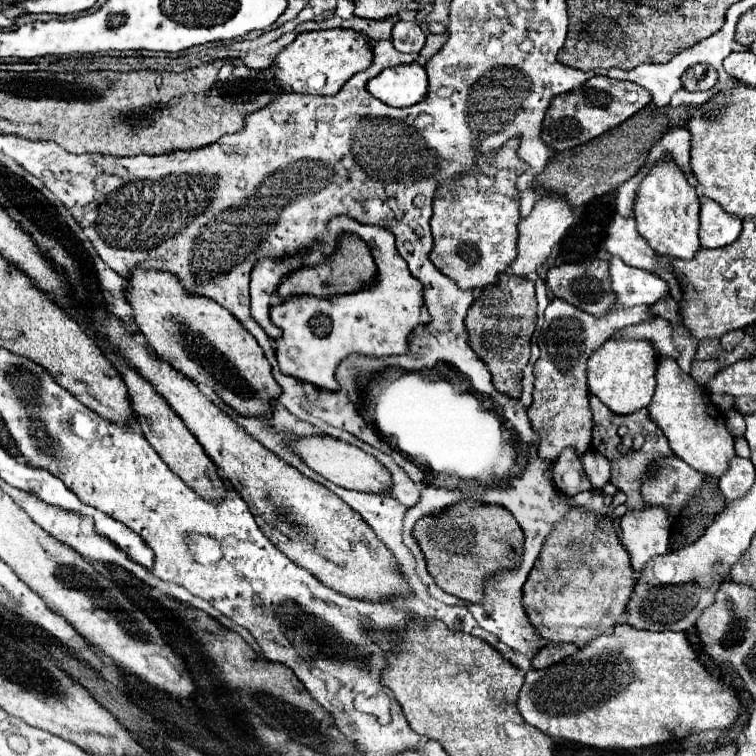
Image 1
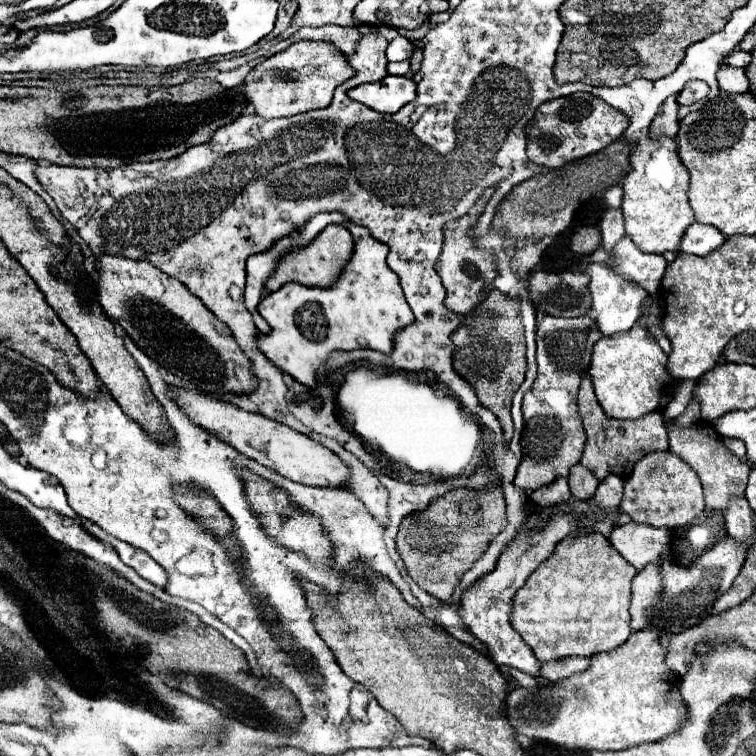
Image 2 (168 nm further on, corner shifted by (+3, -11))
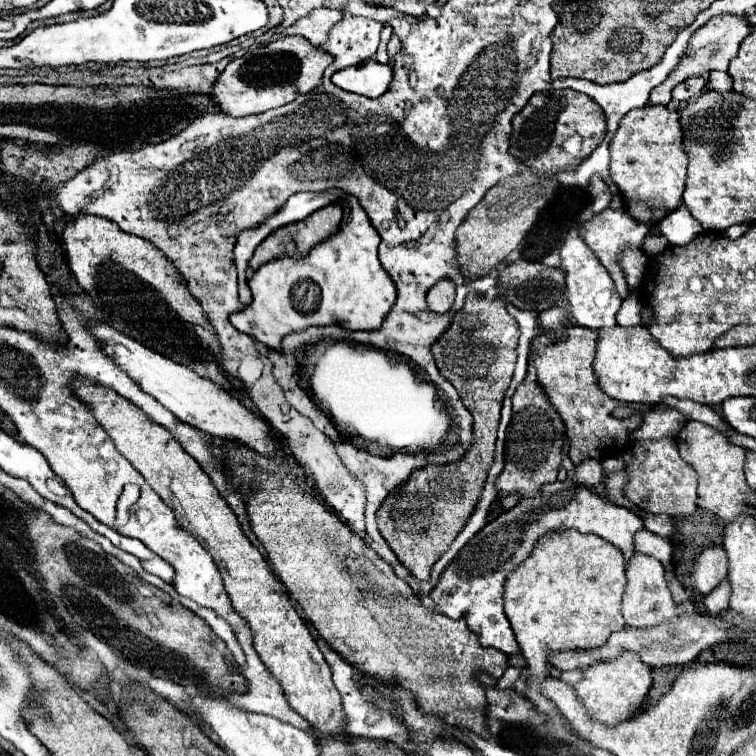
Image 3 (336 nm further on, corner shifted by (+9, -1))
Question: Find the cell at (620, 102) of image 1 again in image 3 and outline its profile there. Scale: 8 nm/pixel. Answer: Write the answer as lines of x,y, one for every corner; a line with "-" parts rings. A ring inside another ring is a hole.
575,90
541,92
533,94
527,106
513,118
509,152
539,174
559,172
579,166
603,142
605,130
607,122
601,106
595,106
587,94
577,94

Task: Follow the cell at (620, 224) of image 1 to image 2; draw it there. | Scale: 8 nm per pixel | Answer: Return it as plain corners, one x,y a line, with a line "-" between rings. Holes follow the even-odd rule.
607,208
599,228
601,228
601,238
603,238
603,248
607,252
611,252
611,244
615,244
615,240
619,240
619,236
625,236
621,208

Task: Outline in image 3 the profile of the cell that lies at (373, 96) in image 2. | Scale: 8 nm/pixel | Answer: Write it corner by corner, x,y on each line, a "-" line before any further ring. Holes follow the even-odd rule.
367,60
359,66
349,66
345,70
339,70
333,74
333,84
347,90
355,92
367,98
379,98
385,94
391,86
393,80
393,68
389,64
379,64
377,60

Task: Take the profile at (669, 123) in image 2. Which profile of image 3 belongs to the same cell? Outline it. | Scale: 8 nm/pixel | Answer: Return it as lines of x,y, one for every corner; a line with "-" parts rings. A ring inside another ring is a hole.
725,14
725,16
717,16
713,20
709,20
703,28
697,30
697,34
693,34
691,42
689,42
689,50
687,50
687,56
681,60
681,64
673,70
673,74
669,74
669,78
665,82
661,82
661,86
657,86
653,92
651,92
651,98
649,98
649,104
661,104
661,106
667,106
671,102
671,90
691,78
691,76
701,76
705,72
711,72
711,70
727,70
729,62
737,56
737,50
741,46
741,42
747,38
747,34
751,32
751,26
747,22
747,18
743,16
731,16
731,14

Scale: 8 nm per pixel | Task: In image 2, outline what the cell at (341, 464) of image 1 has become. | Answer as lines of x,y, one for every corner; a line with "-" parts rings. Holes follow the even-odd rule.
169,384
169,394
195,426
203,428
207,434
233,446
247,458
253,458
255,462
275,470
277,474
281,474
293,482
301,482
307,486
337,488
339,484
343,484
343,480
347,480
347,470
343,468
341,460
329,448
323,448
319,442
311,440
309,436
305,436
301,432
295,432
293,428
289,428
285,424
279,424
279,422
265,418
261,414
255,414
255,412
247,412
235,404
211,398
211,396
191,390
191,388
177,388
177,386

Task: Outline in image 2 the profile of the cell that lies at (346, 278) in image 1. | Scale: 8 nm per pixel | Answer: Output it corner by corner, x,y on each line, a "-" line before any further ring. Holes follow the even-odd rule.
331,224
327,228
323,228
323,232
319,232
319,236
309,242
303,248
297,248
293,252
287,252
285,256
281,256
281,260
275,266
275,272
267,278
265,286
273,292
277,288
281,288
287,282
303,282
303,286
329,286
333,284
333,280
337,280
337,276
341,274
341,270
345,268
347,260
353,254
353,236
345,226
339,224

